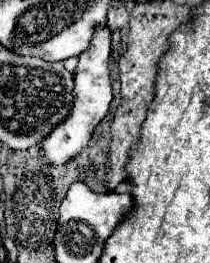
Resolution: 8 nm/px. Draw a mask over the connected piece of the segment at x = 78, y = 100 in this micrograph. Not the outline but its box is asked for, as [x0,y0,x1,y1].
[42,26,112,166]

